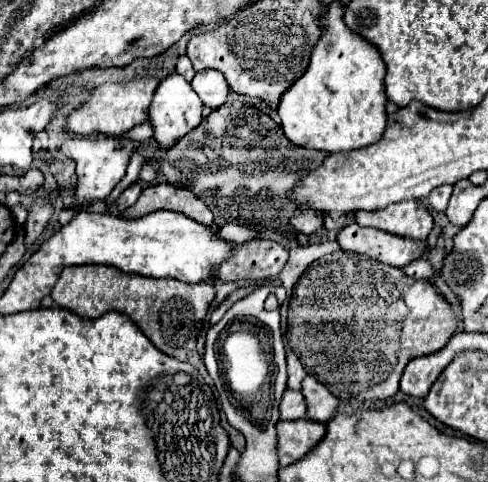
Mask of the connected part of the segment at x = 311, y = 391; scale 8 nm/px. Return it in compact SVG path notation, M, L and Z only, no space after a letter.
M306 377L302 381L302 395L308 405L308 419L318 423L328 423L338 407L338 399L316 379Z

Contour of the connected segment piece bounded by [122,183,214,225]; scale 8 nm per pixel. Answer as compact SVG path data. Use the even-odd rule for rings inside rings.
M156 183L156 185L146 187L140 193L140 199L132 207L128 207L128 211L122 213L122 217L138 219L160 209L182 213L202 225L214 223L212 211L192 191L184 187L174 187L170 183Z

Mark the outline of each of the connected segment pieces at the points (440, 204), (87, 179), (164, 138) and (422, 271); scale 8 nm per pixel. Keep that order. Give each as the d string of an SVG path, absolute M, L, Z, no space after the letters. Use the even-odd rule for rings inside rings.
M448 185L436 187L436 191L432 191L432 195L428 195L428 203L434 211L444 211L450 195L452 195L452 187L448 187Z
M100 135L96 139L90 139L90 137L66 137L64 139L62 153L68 159L76 161L76 175L78 175L76 197L78 197L78 201L74 203L74 207L88 203L92 197L106 199L112 193L112 189L122 181L126 167L128 167L128 161L138 147L138 141L132 141L132 139L128 139L128 143L124 147L118 147L122 139L124 139L124 135L120 135L120 137Z
M172 73L166 79L162 79L158 89L156 89L156 93L154 93L152 111L150 111L150 121L154 125L154 139L158 141L158 145L162 149L166 149L166 147L174 145L176 139L180 139L188 131L192 131L202 121L200 111L202 111L200 97L196 95L192 85L182 75Z
M426 259L412 261L412 263L406 265L402 271L404 271L408 277L412 277L412 279L428 279L428 277L434 275L434 269L432 269L432 265L430 265Z

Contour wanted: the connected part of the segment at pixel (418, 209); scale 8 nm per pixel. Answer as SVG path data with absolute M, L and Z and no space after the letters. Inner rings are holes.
M400 201L376 211L356 211L360 227L382 229L412 241L426 241L432 231L432 213L420 201Z

